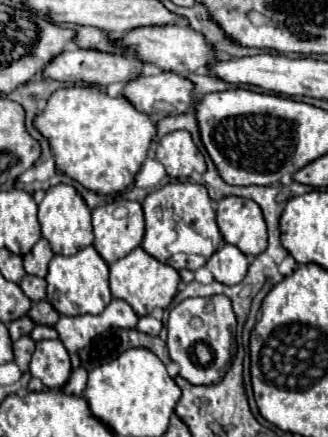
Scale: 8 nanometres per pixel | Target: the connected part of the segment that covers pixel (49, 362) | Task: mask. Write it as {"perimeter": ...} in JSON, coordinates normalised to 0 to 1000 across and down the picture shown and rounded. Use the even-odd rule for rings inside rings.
{"perimeter":[[[140,776],[140,780],[110,785],[110,799],[91,822],[91,858],[116,863],[152,890],[189,890],[201,881],[213,854],[220,854],[213,817],[207,817],[207,803],[195,799],[195,789],[183,785],[183,776]]]}

